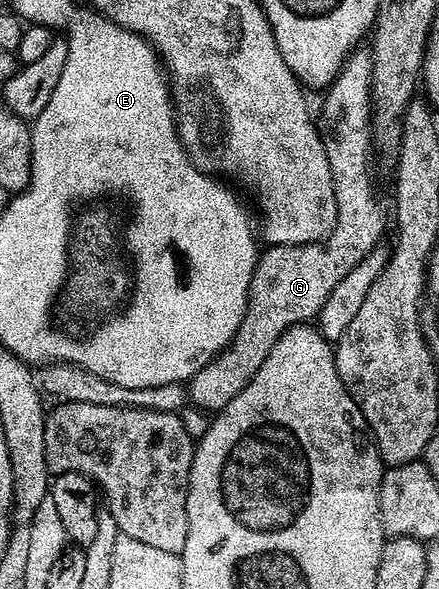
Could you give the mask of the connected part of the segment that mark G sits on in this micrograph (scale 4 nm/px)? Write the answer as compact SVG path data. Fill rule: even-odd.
M357 48L348 55L344 66L336 74L336 79L327 87L323 95L324 103L318 110L318 125L320 139L326 148L326 160L330 160L330 176L334 180L334 200L338 204L338 216L332 233L320 242L311 242L301 246L268 246L257 257L254 276L248 289L248 311L244 313L242 324L234 336L232 343L222 353L206 364L187 383L186 389L194 407L201 406L204 410L215 412L226 408L246 384L262 368L262 360L270 356L270 348L278 344L282 332L292 326L299 326L315 319L319 315L322 304L326 304L326 296L334 292L338 280L343 280L352 269L374 247L381 245L384 234L384 206L376 195L376 186L372 183L372 150L374 151L374 135L372 132L372 52L368 48Z

